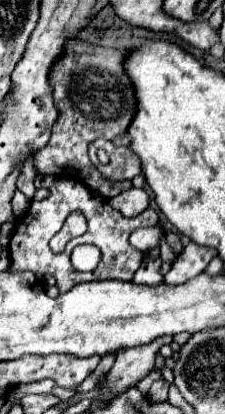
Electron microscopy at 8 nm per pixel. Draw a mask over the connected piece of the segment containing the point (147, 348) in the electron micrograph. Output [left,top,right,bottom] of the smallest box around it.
[100,337,172,395]

